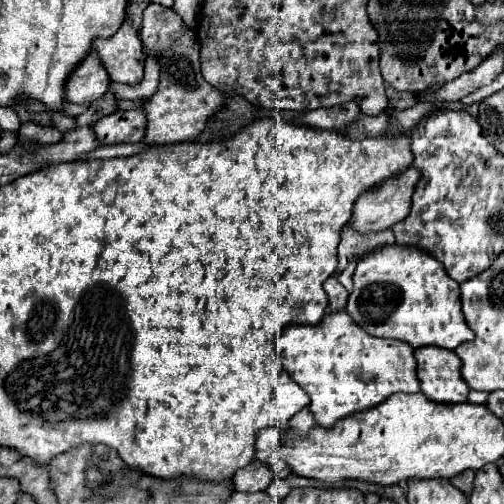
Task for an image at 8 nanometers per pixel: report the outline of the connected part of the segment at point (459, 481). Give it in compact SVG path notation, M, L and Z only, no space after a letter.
M464 471L462 475L456 475L454 479L450 479L450 483L456 485L460 491L464 491L464 495L468 495L472 491L472 479L474 479L474 473L472 471Z

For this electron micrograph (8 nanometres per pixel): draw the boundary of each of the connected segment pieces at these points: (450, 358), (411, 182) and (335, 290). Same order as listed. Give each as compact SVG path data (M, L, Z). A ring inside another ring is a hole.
M420 347L414 351L418 361L420 391L434 403L462 403L468 397L466 383L458 375L458 355L450 349Z
M408 167L402 175L388 179L380 187L366 191L354 207L352 223L360 233L382 231L402 221L412 205L412 193L422 173L416 167Z
M332 275L332 277L324 283L324 291L328 293L328 309L330 309L330 311L342 311L342 309L346 307L348 291L340 285L340 281L336 279L336 275Z

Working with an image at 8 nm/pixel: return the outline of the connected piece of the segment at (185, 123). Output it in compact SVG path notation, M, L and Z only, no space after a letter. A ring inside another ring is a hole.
M150 3L144 11L140 39L144 43L146 55L156 53L162 59L160 87L142 107L148 115L144 141L160 143L160 145L194 141L204 131L208 119L224 107L224 99L226 99L222 91L206 83L200 73L200 61L198 61L200 43L196 31L190 29L184 31L182 19L174 9L164 9Z

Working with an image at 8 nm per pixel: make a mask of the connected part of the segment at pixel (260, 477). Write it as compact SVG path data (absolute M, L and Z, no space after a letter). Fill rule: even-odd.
M252 461L246 467L236 471L232 483L234 483L234 491L256 493L256 491L266 491L272 479L274 473L270 473L270 467L262 467L262 463Z

